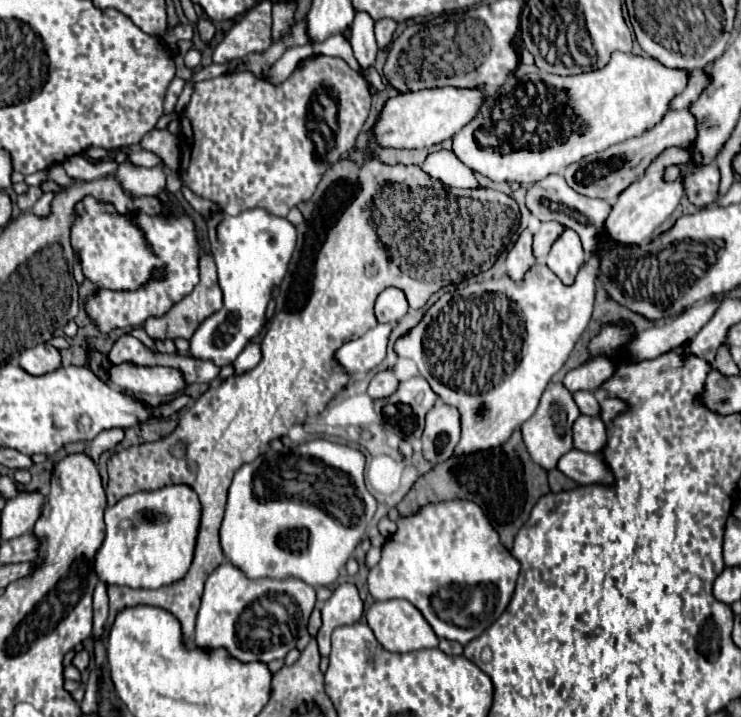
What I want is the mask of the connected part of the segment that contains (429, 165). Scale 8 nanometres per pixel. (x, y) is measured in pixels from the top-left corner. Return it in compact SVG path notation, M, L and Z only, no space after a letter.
M440 151L428 155L422 169L434 177L440 179L444 185L450 187L478 187L478 181L474 179L474 173L452 153L452 151Z

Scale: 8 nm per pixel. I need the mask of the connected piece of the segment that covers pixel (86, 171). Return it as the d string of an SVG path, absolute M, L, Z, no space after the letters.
M74 155L74 157L66 159L62 165L64 165L66 173L68 173L72 179L86 179L86 181L116 171L116 169L114 169L116 163L112 163L112 161L104 161L104 163L96 165L96 163L90 163L90 161L82 159L82 155Z

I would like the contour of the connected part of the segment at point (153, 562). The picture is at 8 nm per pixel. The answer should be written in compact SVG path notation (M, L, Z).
M164 485L156 491L138 491L134 495L122 497L116 505L106 509L104 521L106 537L94 557L98 581L106 585L124 585L130 589L160 589L172 585L174 581L182 581L192 565L202 521L202 503L196 491L188 485Z

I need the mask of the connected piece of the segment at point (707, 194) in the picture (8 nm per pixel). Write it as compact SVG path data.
M696 157L692 163L686 163L684 167L668 167L666 179L674 181L682 171L686 173L684 185L688 199L694 205L710 207L718 199L718 185L720 185L720 171L716 163L698 165L698 157Z

